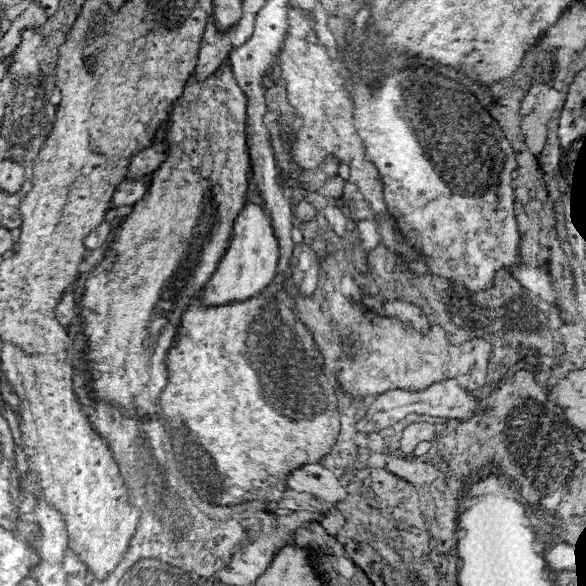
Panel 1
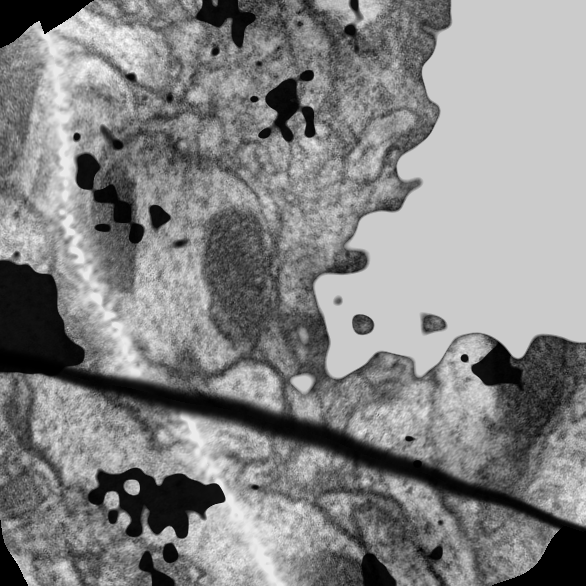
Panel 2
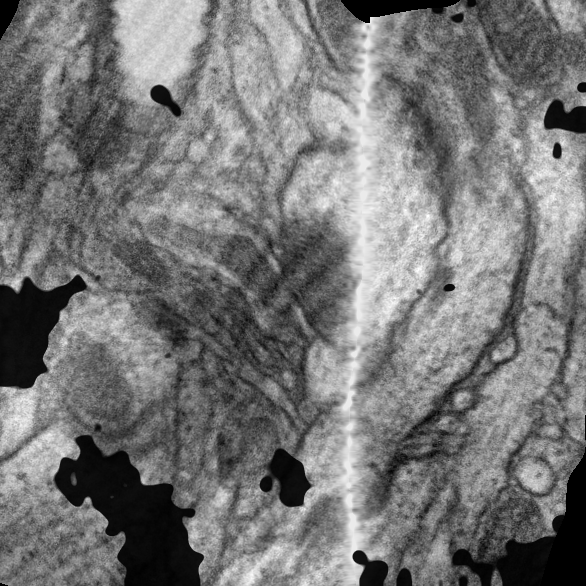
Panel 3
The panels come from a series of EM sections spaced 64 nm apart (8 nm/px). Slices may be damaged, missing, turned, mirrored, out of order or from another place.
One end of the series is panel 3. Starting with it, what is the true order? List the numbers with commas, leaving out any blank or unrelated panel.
3, 1, 2

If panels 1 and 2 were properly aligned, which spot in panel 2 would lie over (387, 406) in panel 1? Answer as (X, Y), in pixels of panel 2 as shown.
(308, 196)

